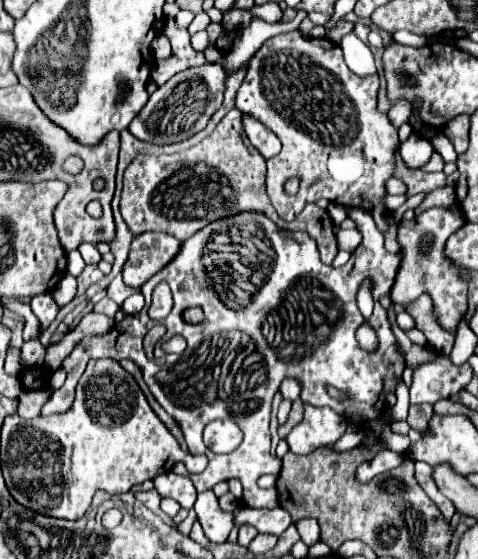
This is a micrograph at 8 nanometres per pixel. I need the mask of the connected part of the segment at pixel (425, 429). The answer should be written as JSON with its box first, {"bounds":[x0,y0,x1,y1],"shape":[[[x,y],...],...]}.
{"bounds":[407,405,431,435],"shape":[[[411,405],[407,423],[419,431],[419,435],[429,433],[429,419],[431,419],[431,405]]]}

